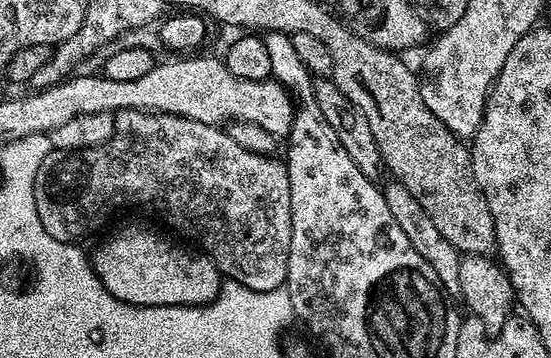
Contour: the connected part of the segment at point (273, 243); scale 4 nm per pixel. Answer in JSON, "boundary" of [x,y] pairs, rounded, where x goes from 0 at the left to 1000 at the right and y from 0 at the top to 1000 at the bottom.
{"boundary":[[[220,307],[209,318],[209,374],[189,408],[169,408],[154,419],[94,416],[89,436],[74,458],[64,506],[64,567],[67,603],[74,603],[74,626],[89,659],[113,676],[142,679],[143,665],[180,642],[194,620],[194,606],[221,575],[261,575],[267,587],[283,587],[314,640],[339,665],[361,676],[359,696],[390,732],[399,768],[410,771],[421,788],[436,788],[445,804],[466,816],[505,810],[521,785],[521,740],[525,737],[525,670],[528,668],[528,573],[525,570],[525,492],[519,450],[505,439],[452,425],[423,391],[410,360],[381,352],[370,341],[352,341],[341,330],[323,330],[318,318],[290,318],[263,307]]]}

